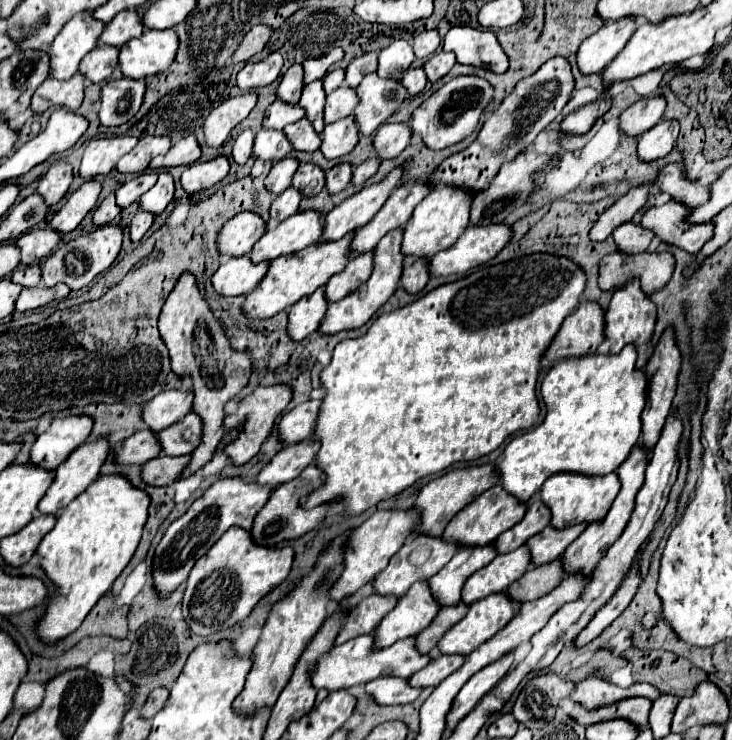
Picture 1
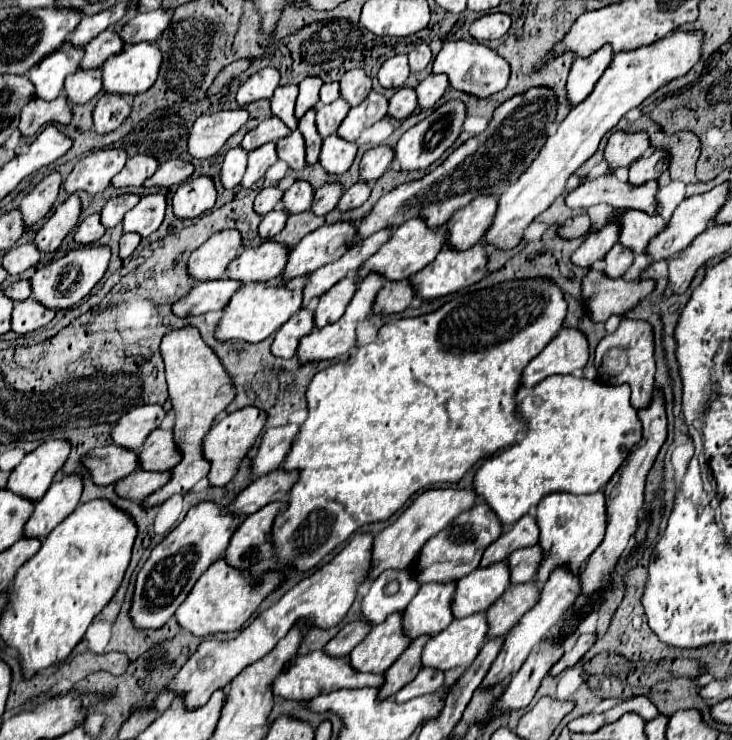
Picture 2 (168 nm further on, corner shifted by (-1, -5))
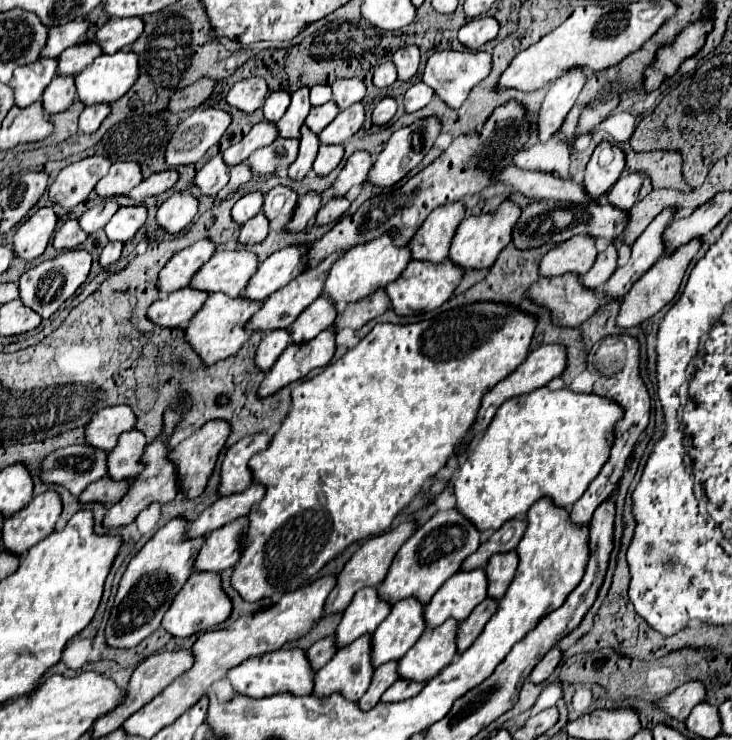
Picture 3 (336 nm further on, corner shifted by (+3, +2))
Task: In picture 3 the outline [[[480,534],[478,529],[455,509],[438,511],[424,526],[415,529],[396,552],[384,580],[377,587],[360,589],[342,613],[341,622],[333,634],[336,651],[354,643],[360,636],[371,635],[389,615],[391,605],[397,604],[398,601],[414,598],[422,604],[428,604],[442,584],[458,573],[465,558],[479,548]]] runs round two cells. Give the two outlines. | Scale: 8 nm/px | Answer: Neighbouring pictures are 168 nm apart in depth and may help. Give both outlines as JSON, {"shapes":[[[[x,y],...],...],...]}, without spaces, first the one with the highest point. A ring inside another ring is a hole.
{"shapes":[[[[455,509],[436,512],[424,526],[415,529],[404,544],[401,544],[388,567],[386,577],[377,586],[378,597],[387,601],[388,605],[408,598],[428,604],[442,584],[458,573],[465,558],[479,548],[480,534],[478,529]]],[[[366,587],[362,588],[354,595],[350,605],[347,606],[344,613],[341,616],[341,622],[336,627],[336,633],[333,634],[336,651],[340,651],[344,646],[354,643],[354,640],[364,636],[365,634],[371,635],[375,628],[385,620],[386,616],[389,615],[391,605],[387,604],[387,601],[381,600],[378,597],[377,587]]]]}

